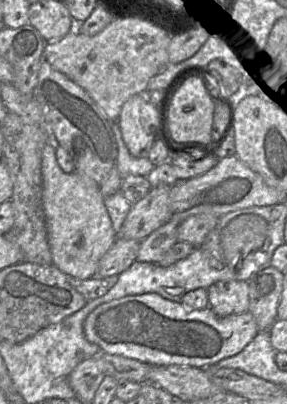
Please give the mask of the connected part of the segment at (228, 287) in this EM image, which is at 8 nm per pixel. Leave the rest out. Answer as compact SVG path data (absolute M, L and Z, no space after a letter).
M245 280L217 281L207 288L209 308L220 317L248 311L249 286Z

